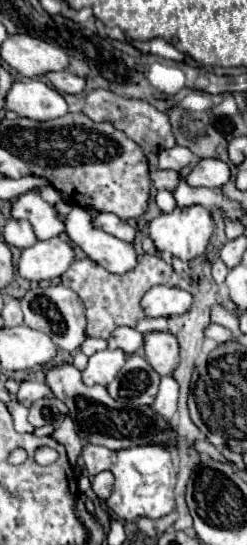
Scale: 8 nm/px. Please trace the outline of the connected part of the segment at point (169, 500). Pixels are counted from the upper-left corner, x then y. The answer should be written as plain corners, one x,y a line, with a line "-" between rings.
87,444
83,448
81,460
85,464
87,474
99,474
103,470
113,472
115,490
107,500
107,508
115,518
123,522
135,522
139,518
161,518
171,510
175,510
173,488
177,482
177,474
171,462
171,452
167,452
167,448
135,446
135,448
113,452
103,446

